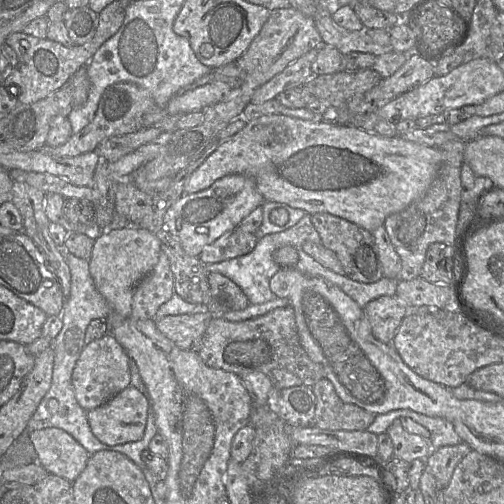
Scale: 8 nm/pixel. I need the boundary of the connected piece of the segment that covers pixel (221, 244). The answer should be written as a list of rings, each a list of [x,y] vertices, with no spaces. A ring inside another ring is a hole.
[[[237,226],[208,245],[199,258],[204,265],[208,265],[244,256],[255,248],[258,240],[254,233]]]

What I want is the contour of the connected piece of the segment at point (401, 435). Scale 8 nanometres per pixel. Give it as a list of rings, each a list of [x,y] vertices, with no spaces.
[[[399,419],[388,427],[386,433],[393,442],[393,456],[406,463],[411,463],[416,459],[426,459],[432,451],[428,439],[407,432]]]

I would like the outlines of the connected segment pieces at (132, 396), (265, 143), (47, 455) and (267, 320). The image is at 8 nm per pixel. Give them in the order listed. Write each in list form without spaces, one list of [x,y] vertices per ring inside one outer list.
[[[129,385],[103,405],[87,412],[95,437],[109,446],[140,440],[147,424],[149,400]]]
[[[282,114],[251,120],[232,137],[220,144],[191,174],[184,186],[185,194],[209,188],[216,180],[232,174],[252,178],[265,201],[287,204],[307,214],[328,213],[372,233],[385,219],[407,208],[428,190],[443,163],[443,152],[402,139],[383,137],[361,128],[333,124],[323,120],[308,121]]]
[[[60,428],[33,431],[30,439],[37,462],[50,474],[71,483],[83,472],[90,458],[87,450]]]
[[[289,305],[239,322],[213,317],[207,326],[198,354],[207,366],[232,372],[238,376],[261,372],[267,375],[273,386],[277,388],[312,387],[325,377],[322,366],[311,360],[302,347],[294,311]]]

